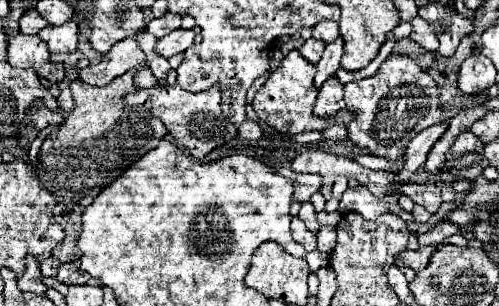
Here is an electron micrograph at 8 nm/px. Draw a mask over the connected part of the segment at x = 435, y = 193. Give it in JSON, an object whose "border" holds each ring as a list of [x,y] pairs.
{"border":[[[405,183],[404,187],[400,189],[400,193],[408,195],[414,203],[420,203],[424,205],[430,213],[436,213],[442,199],[440,199],[440,187],[438,185],[432,185],[432,183]]]}

